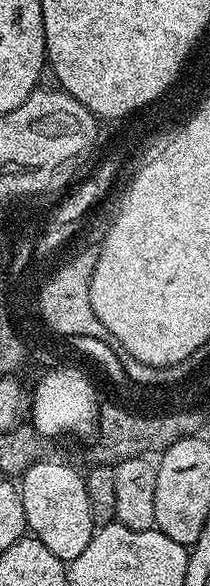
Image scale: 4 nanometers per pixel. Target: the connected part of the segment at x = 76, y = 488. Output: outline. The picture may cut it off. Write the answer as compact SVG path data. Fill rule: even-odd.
M38 460L18 478L18 489L22 496L22 512L26 512L26 524L31 537L37 538L58 560L71 564L86 552L94 533L90 516L90 500L86 500L84 474L76 468L45 466Z

